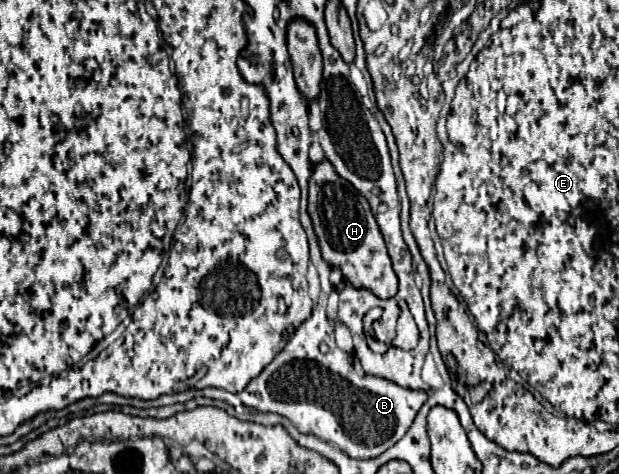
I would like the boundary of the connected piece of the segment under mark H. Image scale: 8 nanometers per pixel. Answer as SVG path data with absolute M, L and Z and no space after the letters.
M323 160L313 168L309 178L309 216L319 240L323 258L339 268L353 286L367 286L379 298L391 298L397 294L397 274L391 266L383 236L371 214L369 202L331 166Z

